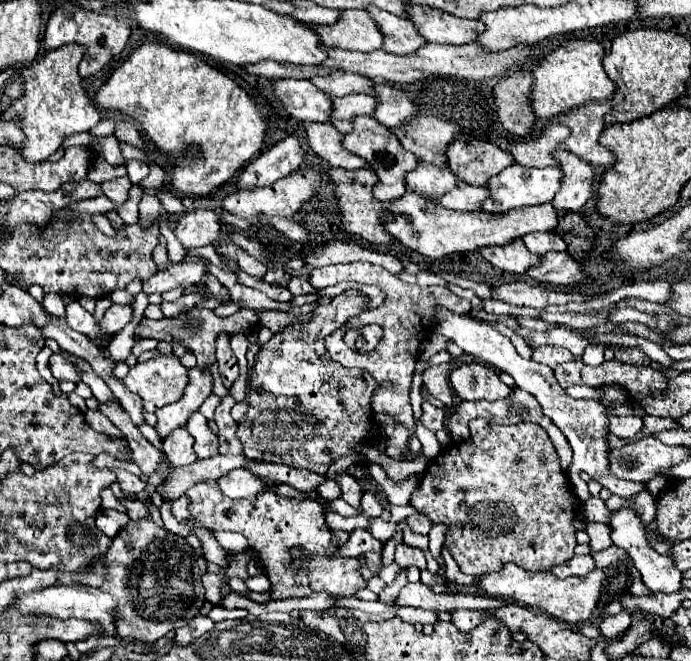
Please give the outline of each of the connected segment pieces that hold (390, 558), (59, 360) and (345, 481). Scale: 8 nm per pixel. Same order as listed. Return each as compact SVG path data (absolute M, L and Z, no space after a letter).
M398 524L397 532L384 545L382 564L388 566L394 562L394 553L399 543L403 541L403 532L401 526Z
M51 355L51 359L49 359L49 369L51 369L51 373L53 373L53 377L57 379L57 381L73 381L73 383L77 383L77 381L81 381L79 379L79 373L75 371L75 367L67 361L67 359L63 359L61 355Z
M339 475L337 477L337 483L341 485L341 497L347 501L347 503L351 503L351 505L355 505L355 507L359 507L359 501L361 501L361 495L363 495L363 491L361 491L361 483L355 479L355 477L351 477L351 475Z

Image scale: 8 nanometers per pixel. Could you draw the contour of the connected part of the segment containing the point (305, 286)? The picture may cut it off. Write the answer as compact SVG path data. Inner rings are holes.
M293 275L287 289L293 293L293 295L309 295L309 293L315 293L311 289L311 283L305 279L305 277L299 277L299 275Z

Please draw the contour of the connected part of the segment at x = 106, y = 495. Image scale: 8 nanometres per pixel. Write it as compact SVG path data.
M107 487L107 489L103 489L101 499L103 499L103 503L101 503L101 507L103 507L103 509L117 509L117 511L125 511L125 509L121 507L119 499L113 495L113 491L111 491L109 487Z

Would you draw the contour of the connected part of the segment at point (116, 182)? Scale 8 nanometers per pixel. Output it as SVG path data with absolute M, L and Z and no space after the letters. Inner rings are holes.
M119 177L119 179L111 179L105 181L101 185L101 191L119 207L129 199L129 189L131 189L131 181L129 177Z

